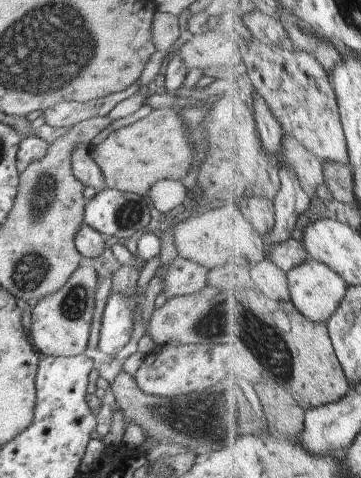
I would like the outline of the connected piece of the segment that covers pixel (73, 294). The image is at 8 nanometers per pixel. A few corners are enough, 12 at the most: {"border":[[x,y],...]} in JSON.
{"border":[[78,266],[37,300],[28,333],[37,351],[83,353],[97,278]]}

